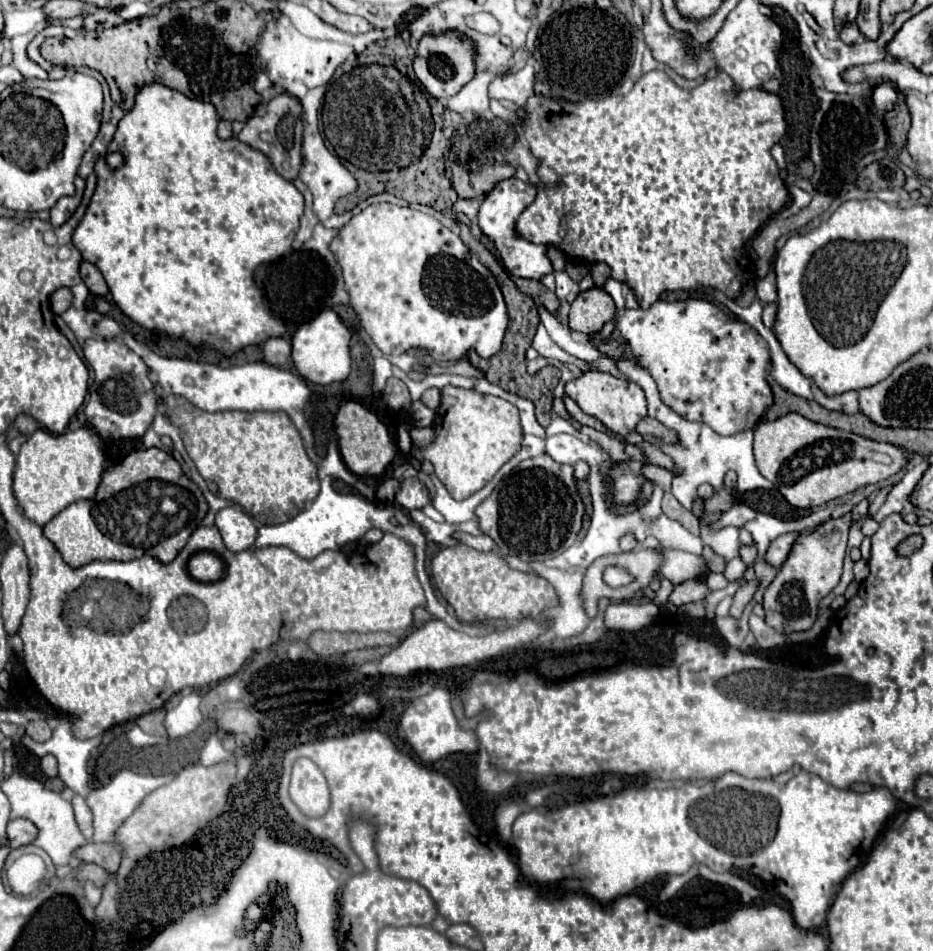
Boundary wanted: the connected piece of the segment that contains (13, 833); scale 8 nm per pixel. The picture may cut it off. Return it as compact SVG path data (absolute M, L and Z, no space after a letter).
M16 818L8 822L8 842L10 848L20 848L26 844L32 844L38 834L38 828L26 820L26 818Z

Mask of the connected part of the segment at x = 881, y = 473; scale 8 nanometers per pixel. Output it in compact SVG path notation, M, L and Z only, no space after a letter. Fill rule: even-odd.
M786 414L754 428L756 466L794 508L814 508L848 492L878 484L904 466L904 450L894 444L874 442L844 430L806 420L800 414ZM880 452L884 456L870 456Z

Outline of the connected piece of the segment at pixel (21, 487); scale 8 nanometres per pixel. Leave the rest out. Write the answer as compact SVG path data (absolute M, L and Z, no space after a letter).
M82 426L78 430L66 430L64 434L50 434L36 430L22 444L14 470L14 494L24 510L24 516L38 526L48 524L58 512L76 500L94 498L104 472L102 440L94 428Z

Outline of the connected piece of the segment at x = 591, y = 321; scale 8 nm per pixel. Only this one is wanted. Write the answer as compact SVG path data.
M594 286L592 290L580 292L576 300L570 304L568 326L570 330L590 336L596 334L606 322L610 322L614 314L616 314L616 306L610 294Z

